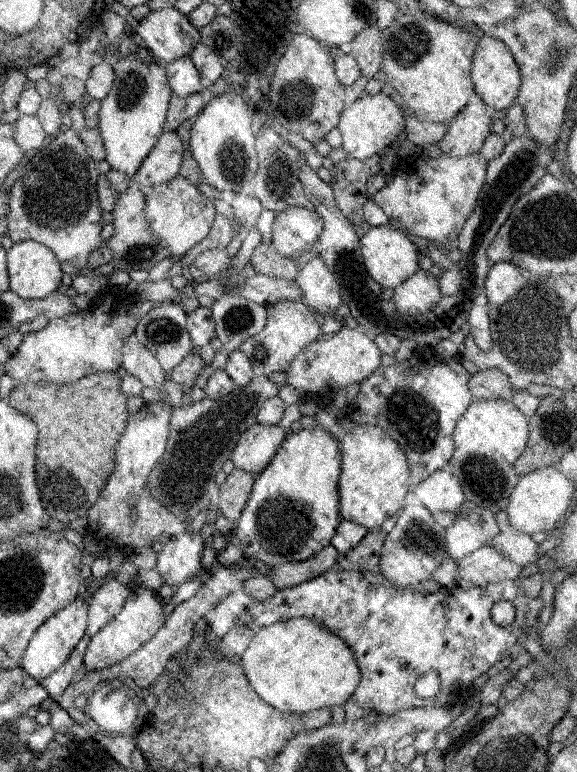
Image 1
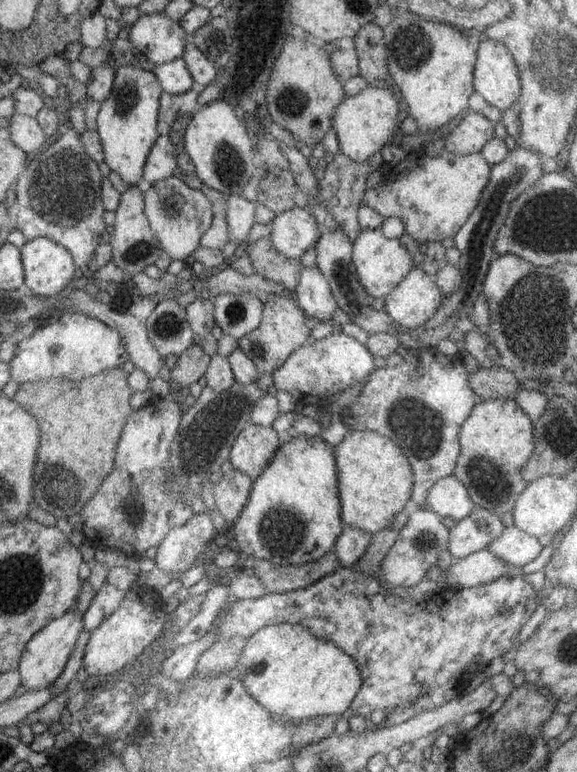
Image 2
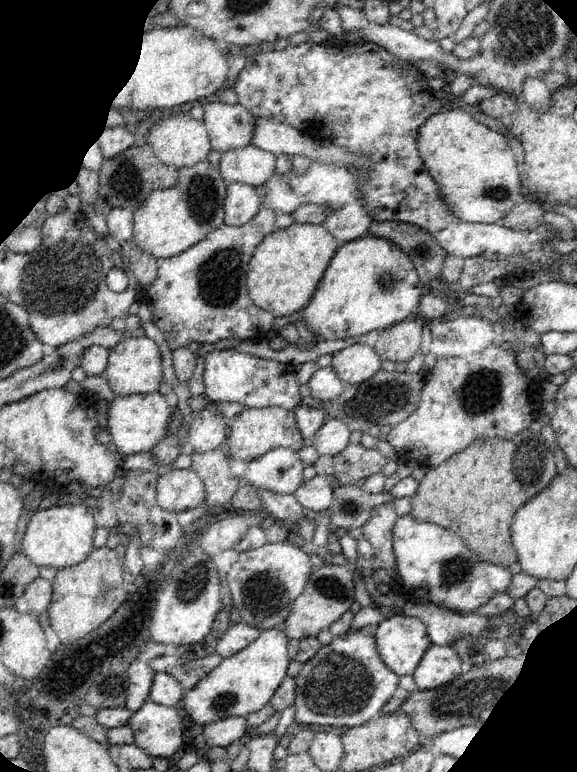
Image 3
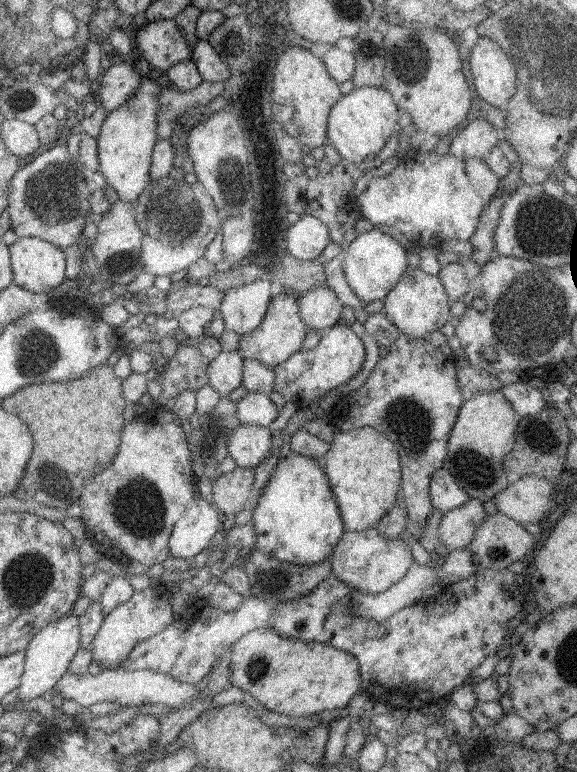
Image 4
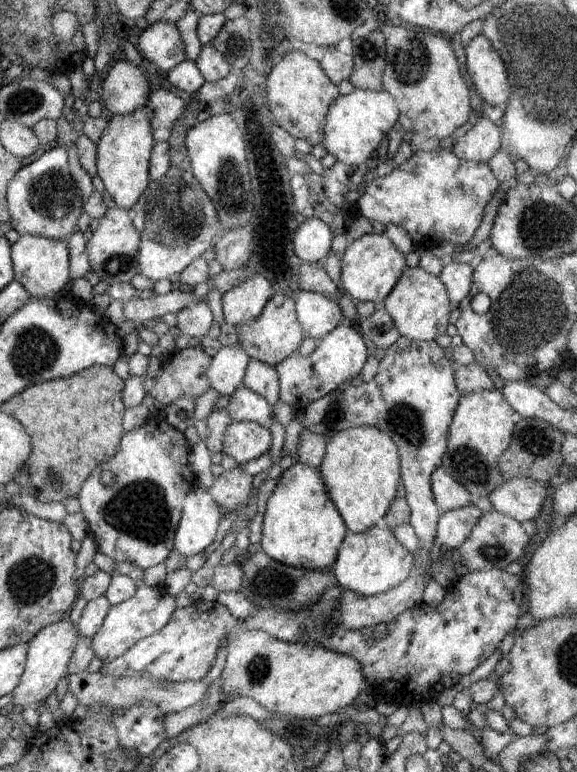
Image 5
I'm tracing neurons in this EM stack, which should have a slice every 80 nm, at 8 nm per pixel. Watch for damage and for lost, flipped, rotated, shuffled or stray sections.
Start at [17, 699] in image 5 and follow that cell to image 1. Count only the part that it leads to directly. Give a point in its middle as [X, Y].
[51, 646]

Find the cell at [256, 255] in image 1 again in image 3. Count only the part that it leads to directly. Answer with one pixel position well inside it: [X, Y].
[212, 467]

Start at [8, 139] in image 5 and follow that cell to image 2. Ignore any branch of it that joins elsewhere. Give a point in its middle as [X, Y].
[26, 134]

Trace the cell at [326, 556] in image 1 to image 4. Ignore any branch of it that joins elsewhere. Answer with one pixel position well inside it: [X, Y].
[269, 579]

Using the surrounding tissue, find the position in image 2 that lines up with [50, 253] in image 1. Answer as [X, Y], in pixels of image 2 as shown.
[62, 251]

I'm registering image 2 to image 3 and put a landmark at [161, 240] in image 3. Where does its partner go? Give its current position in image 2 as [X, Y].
[489, 416]

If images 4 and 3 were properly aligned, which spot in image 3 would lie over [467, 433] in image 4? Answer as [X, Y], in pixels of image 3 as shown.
[184, 234]

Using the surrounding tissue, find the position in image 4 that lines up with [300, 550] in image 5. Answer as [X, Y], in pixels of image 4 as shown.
[300, 550]

